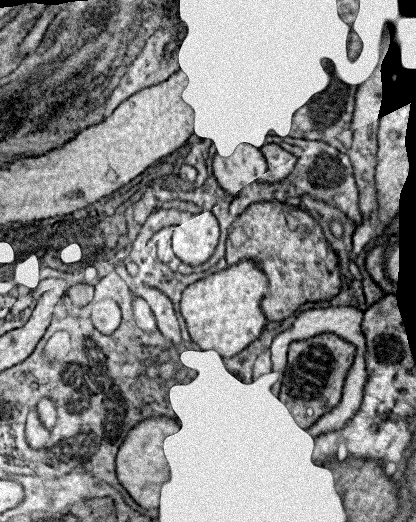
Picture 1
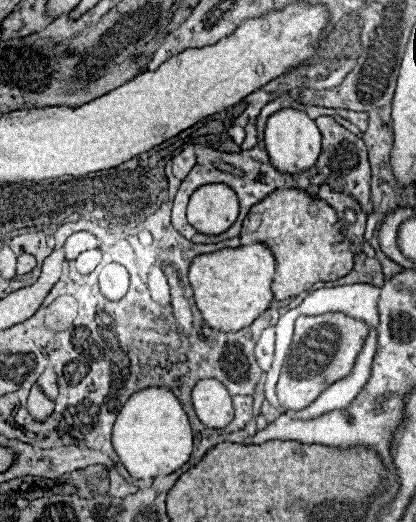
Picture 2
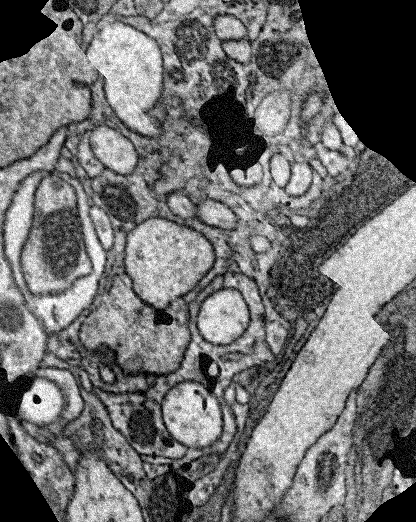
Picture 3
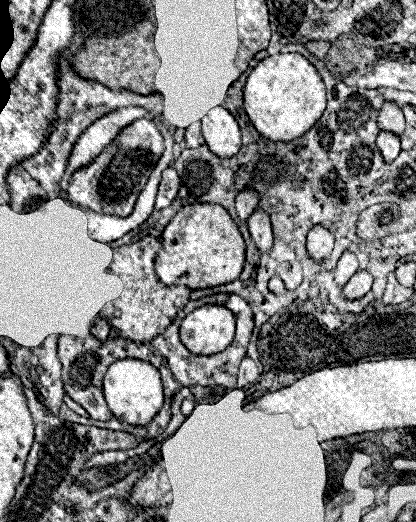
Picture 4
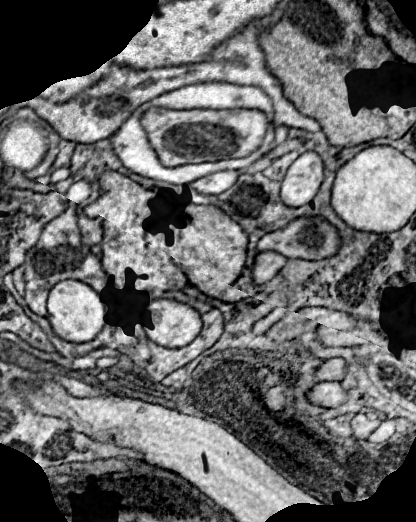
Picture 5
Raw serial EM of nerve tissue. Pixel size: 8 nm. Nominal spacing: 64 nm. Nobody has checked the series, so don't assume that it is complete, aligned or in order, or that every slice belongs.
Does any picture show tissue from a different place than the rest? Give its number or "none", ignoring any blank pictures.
none

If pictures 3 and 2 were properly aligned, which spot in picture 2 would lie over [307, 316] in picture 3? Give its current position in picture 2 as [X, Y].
[145, 163]

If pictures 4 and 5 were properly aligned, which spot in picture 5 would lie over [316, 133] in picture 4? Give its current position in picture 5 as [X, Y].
[375, 240]

